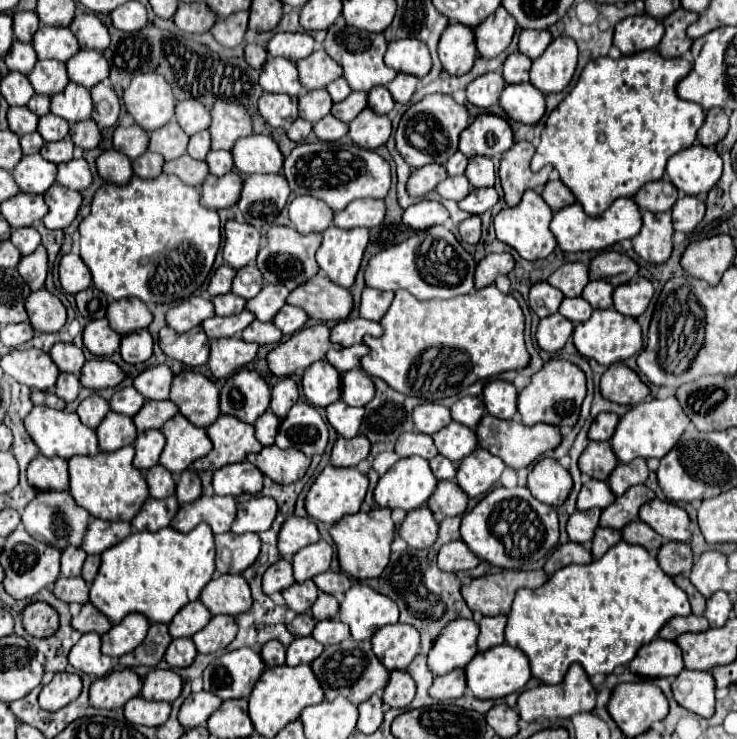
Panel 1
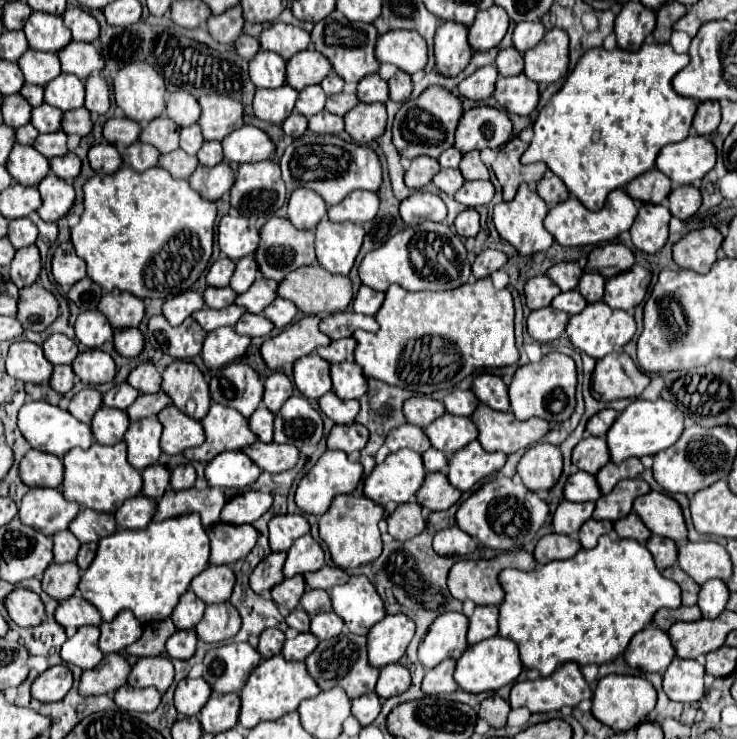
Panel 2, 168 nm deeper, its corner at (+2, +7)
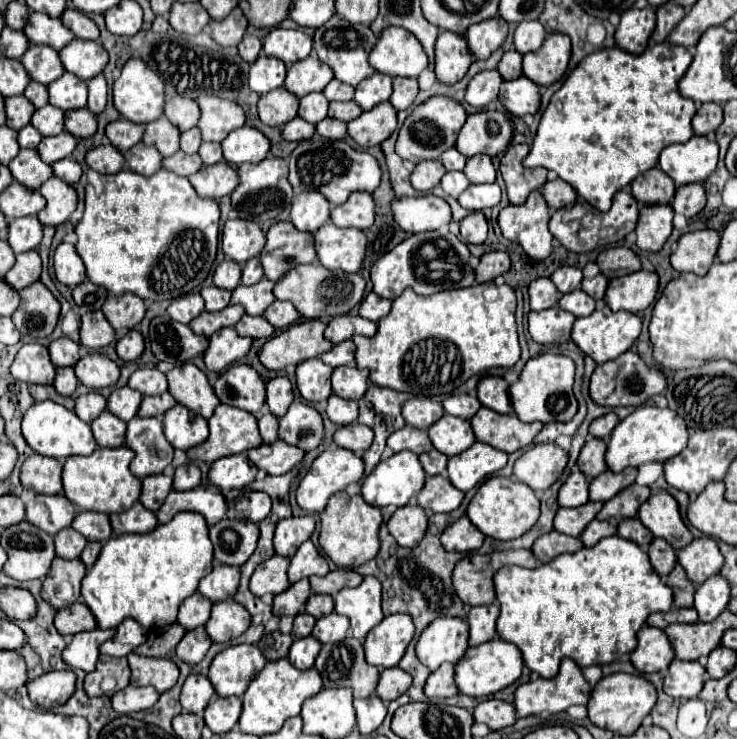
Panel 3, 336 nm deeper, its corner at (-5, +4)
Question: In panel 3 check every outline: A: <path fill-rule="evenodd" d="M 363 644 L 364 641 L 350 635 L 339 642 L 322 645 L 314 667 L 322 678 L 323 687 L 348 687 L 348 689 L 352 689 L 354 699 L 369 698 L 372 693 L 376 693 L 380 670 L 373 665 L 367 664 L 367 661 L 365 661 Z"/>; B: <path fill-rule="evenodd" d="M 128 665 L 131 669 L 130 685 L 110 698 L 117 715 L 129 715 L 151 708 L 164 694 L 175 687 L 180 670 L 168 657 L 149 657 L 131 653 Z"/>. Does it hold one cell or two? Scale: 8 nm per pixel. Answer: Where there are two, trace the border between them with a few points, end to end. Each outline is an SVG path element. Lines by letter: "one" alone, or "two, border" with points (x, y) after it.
A: one
B: two, border (130, 685), (150, 685), (160, 693)

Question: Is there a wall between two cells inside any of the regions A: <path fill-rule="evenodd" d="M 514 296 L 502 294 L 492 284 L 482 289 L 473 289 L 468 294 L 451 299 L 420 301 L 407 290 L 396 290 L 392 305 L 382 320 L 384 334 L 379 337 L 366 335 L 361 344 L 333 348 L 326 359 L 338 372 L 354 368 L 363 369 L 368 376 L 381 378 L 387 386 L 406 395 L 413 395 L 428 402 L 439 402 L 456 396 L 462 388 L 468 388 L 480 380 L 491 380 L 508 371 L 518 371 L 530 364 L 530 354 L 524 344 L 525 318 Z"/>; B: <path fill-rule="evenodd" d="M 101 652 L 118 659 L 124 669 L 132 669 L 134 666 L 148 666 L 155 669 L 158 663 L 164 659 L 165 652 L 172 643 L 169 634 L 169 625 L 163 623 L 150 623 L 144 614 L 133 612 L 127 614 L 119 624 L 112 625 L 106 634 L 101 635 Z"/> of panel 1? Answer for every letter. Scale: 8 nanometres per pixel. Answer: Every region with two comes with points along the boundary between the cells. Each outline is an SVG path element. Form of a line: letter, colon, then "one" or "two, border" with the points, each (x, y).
A: two, border (363, 343), (369, 348), (369, 351), (359, 360), (361, 366)
B: two, border (151, 623), (141, 643), (118, 659)

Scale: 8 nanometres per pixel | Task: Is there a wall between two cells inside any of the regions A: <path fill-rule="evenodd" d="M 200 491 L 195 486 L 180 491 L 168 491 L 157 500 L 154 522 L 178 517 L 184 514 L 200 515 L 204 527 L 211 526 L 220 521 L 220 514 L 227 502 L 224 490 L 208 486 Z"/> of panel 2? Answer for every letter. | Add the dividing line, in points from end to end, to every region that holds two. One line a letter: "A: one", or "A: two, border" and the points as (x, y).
A: one

